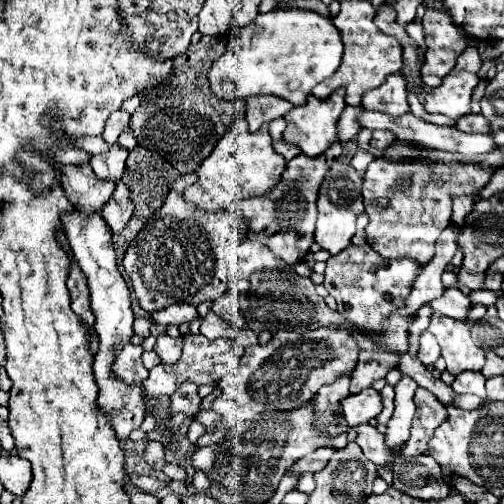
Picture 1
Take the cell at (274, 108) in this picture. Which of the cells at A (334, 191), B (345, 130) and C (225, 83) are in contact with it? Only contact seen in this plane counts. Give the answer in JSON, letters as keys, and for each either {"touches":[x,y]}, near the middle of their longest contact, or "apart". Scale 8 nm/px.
{"A":"apart","B":"apart","C":{"touches":[273,95]}}

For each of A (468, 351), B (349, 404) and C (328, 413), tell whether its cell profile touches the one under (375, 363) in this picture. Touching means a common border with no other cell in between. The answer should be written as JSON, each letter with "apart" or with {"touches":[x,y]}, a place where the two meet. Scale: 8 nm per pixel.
{"A":"apart","B":{"touches":[360,390]},"C":{"touches":[349,384]}}

